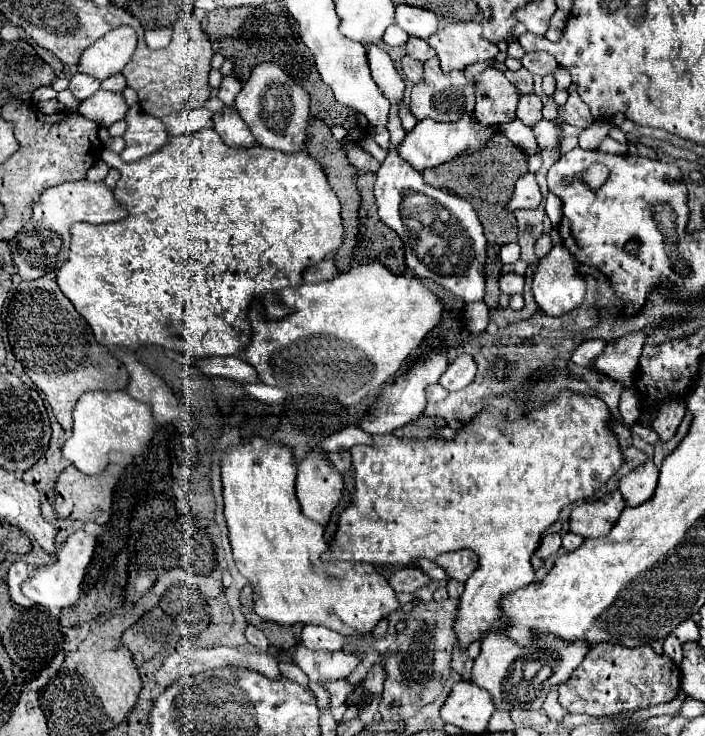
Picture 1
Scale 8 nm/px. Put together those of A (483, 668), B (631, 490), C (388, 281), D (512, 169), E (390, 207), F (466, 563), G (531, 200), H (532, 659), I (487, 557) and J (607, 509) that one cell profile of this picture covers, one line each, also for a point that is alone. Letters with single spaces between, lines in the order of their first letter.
A H
B
C
D
E
F
G
I
J

